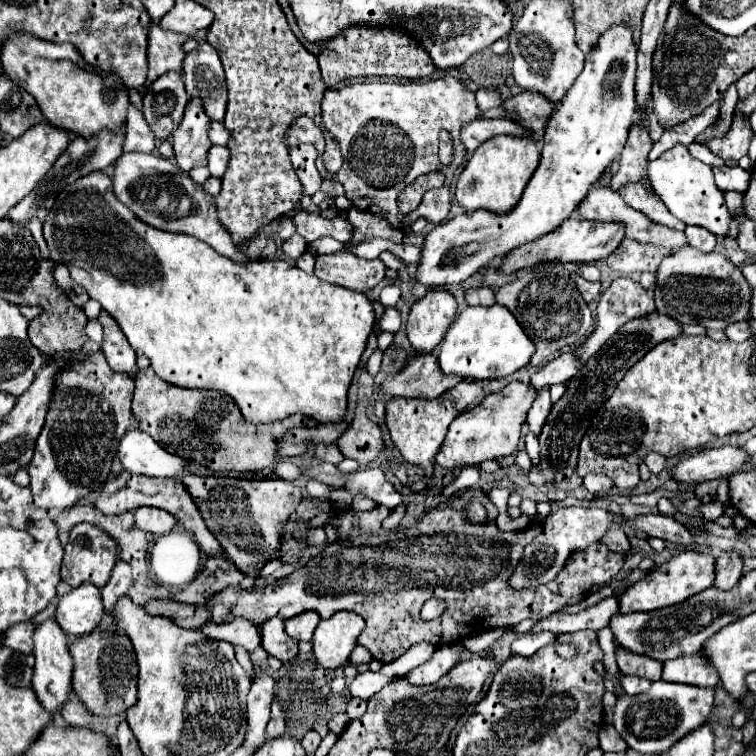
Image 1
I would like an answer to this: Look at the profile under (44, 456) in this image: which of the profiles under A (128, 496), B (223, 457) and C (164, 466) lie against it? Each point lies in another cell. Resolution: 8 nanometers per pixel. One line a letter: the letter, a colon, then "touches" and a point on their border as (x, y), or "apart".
A: touches (102, 485)
B: touches (132, 396)
C: touches (119, 442)

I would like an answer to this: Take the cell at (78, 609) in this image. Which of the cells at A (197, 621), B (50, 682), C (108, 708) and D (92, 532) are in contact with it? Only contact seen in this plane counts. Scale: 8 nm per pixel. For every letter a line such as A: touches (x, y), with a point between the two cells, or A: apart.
A: apart
B: touches (59, 625)
C: touches (88, 632)
D: touches (88, 582)

